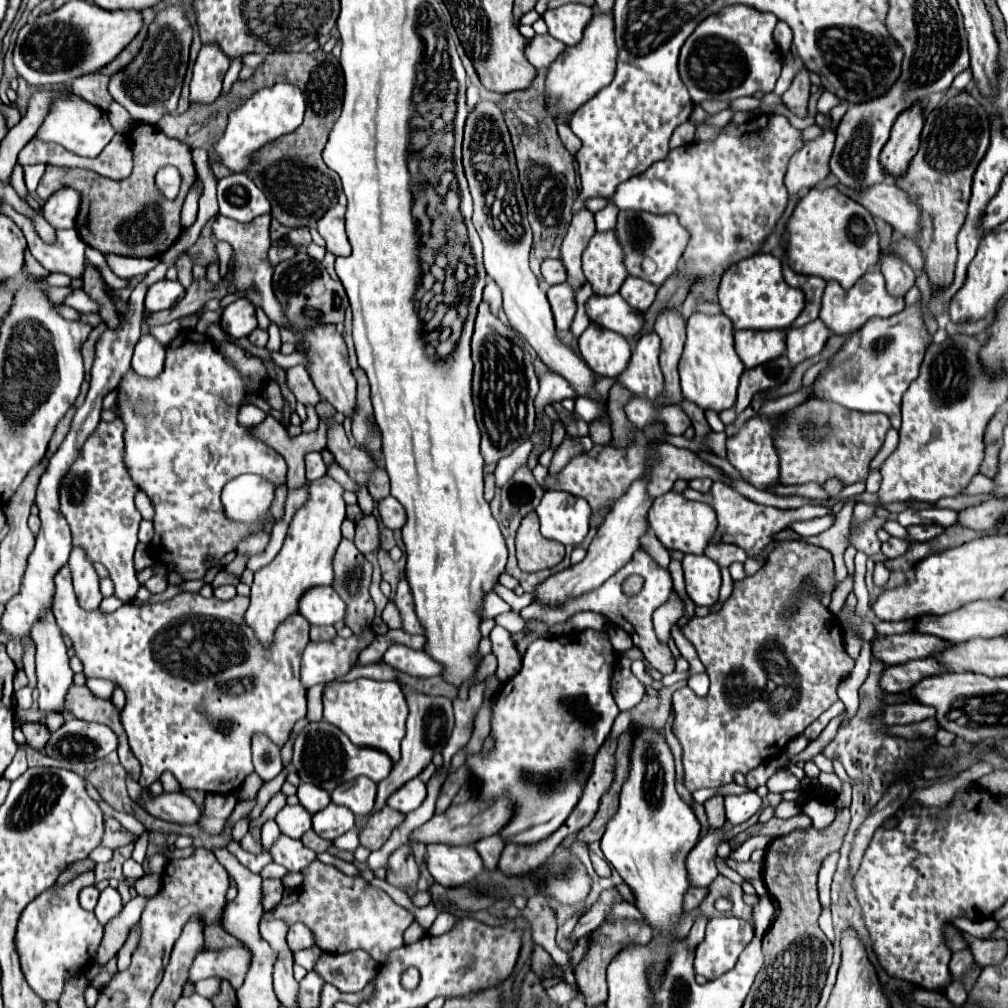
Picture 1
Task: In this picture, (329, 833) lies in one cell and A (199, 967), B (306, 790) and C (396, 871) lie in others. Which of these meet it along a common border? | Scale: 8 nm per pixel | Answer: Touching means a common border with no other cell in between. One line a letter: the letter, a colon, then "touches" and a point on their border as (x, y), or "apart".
A: apart
B: touches (322, 808)
C: apart

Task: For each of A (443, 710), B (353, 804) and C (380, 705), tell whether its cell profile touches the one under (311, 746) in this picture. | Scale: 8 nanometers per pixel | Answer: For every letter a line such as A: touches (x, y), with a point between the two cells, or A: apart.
A: touches (388, 773)
B: touches (353, 779)
C: touches (358, 744)

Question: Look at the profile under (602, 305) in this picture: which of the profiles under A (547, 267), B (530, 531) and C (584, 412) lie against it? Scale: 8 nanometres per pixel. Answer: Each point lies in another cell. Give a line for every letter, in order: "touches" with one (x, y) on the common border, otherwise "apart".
A: apart
B: apart
C: apart

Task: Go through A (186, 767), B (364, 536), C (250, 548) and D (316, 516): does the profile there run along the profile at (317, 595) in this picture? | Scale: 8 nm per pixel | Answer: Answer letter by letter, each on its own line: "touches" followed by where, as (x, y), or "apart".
A: touches (304, 617)
B: apart
C: apart
D: touches (309, 589)

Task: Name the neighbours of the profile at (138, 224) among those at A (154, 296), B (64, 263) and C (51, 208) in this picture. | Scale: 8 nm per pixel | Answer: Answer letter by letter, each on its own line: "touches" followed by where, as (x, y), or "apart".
A: apart
B: touches (80, 237)
C: touches (77, 194)

